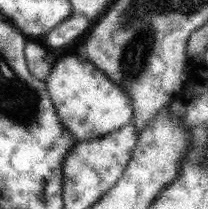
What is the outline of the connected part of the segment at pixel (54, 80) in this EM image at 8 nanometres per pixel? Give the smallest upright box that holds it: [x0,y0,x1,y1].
[43,54,132,142]

